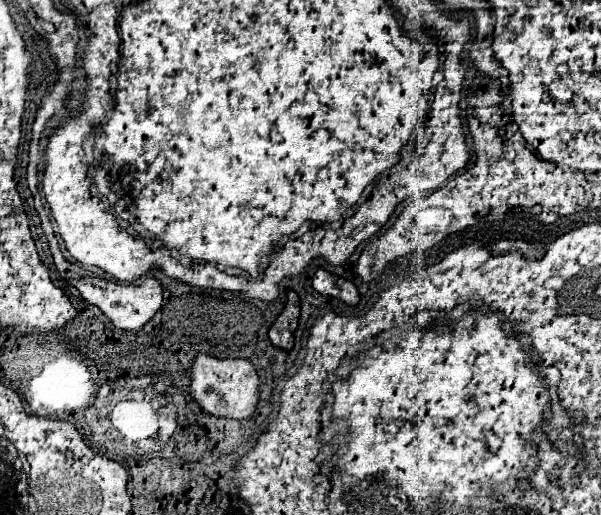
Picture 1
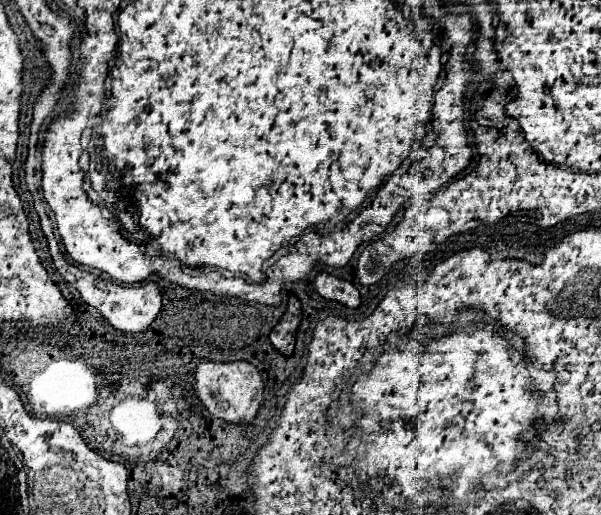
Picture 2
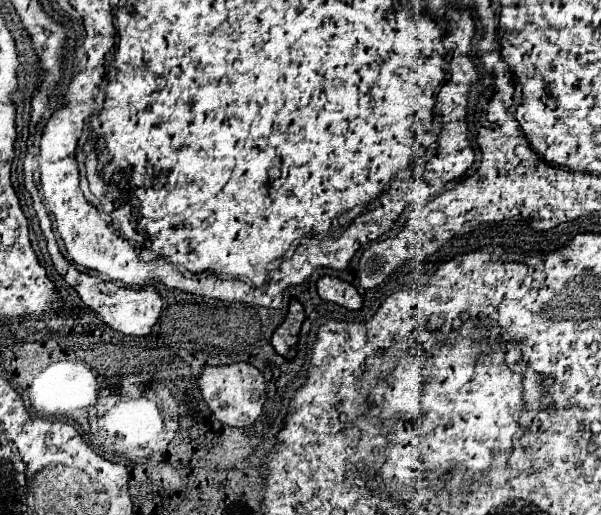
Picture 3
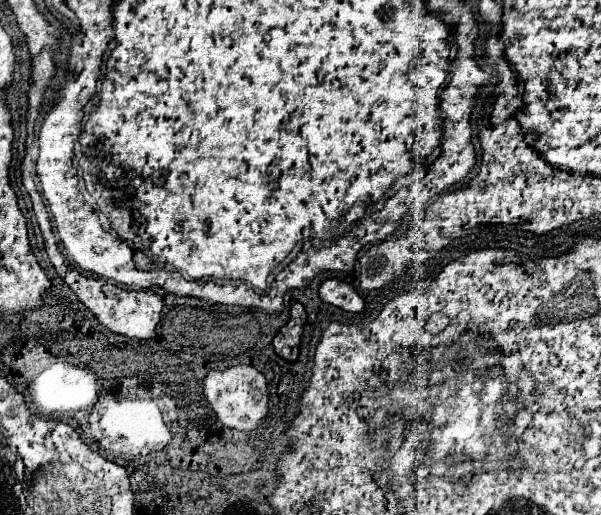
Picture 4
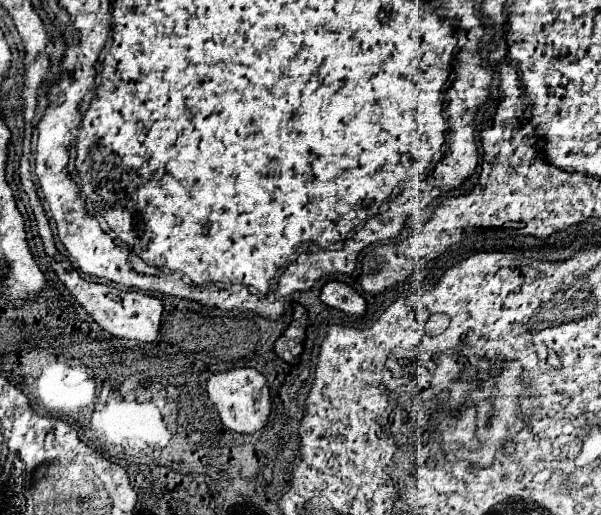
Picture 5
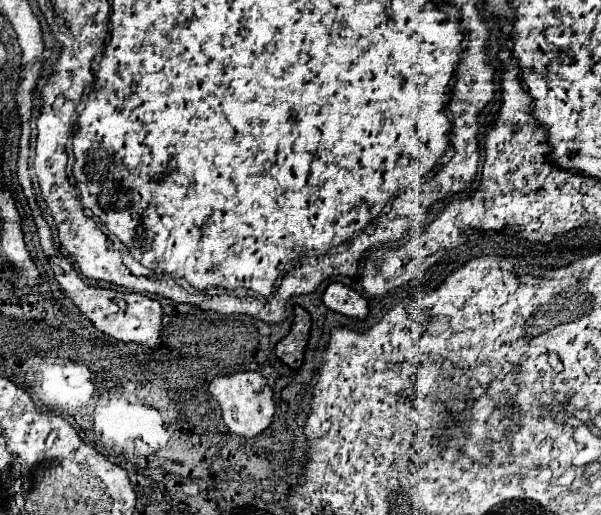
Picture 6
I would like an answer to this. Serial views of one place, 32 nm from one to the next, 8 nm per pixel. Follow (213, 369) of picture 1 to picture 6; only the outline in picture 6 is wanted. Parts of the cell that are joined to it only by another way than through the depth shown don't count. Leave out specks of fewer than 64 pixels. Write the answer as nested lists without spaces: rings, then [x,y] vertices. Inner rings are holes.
[[[238,372],[232,376],[220,376],[212,380],[210,394],[220,404],[226,426],[238,436],[246,436],[246,438],[260,436],[272,424],[272,418],[276,412],[274,394],[266,378],[258,372]]]

